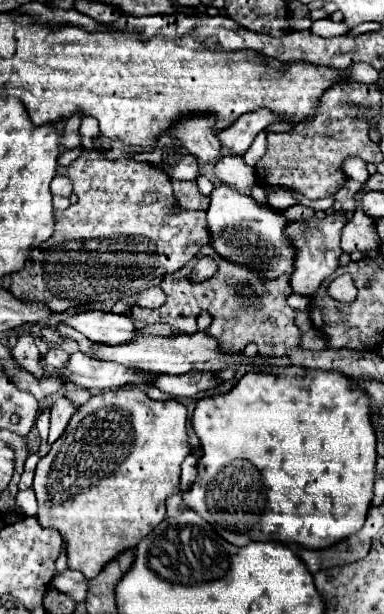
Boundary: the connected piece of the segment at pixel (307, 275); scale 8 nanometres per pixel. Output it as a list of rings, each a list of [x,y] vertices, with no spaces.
[[[335,212],[321,220],[317,220],[317,218],[291,220],[285,226],[285,236],[289,238],[291,246],[295,246],[293,274],[291,274],[291,286],[295,292],[299,292],[303,296],[311,296],[315,292],[315,288],[319,288],[321,282],[337,270],[339,256],[343,254],[339,242],[341,242],[341,230],[345,224],[347,224],[347,214]]]

